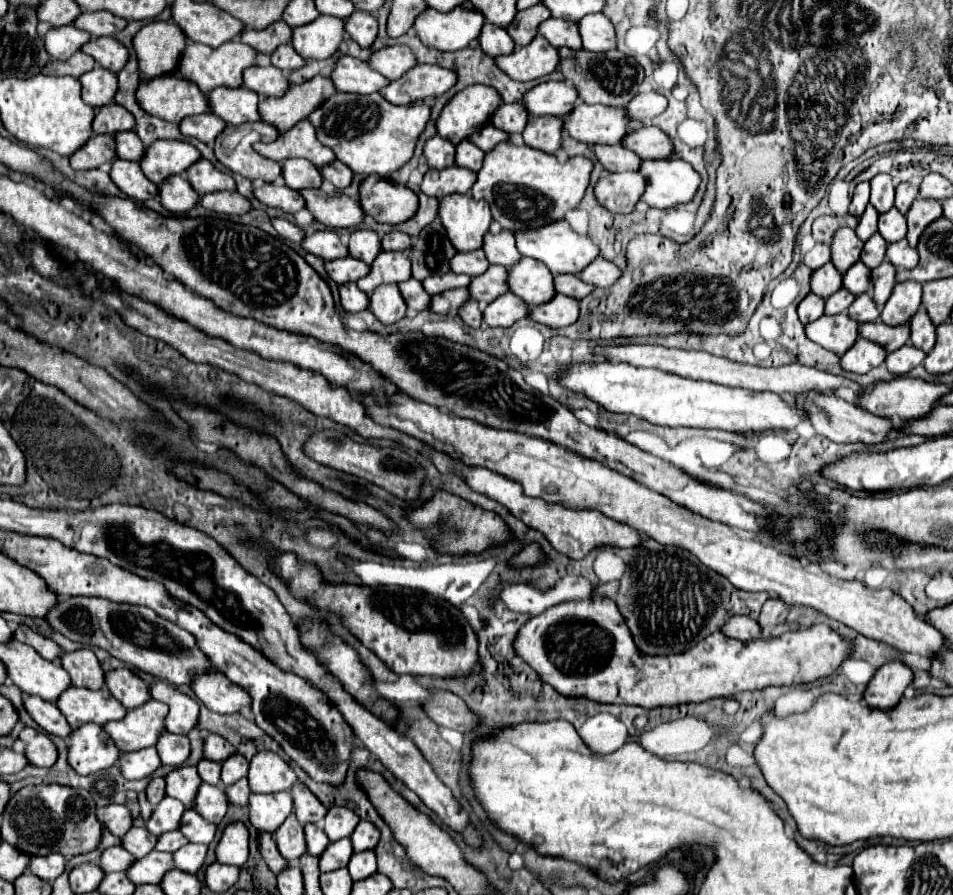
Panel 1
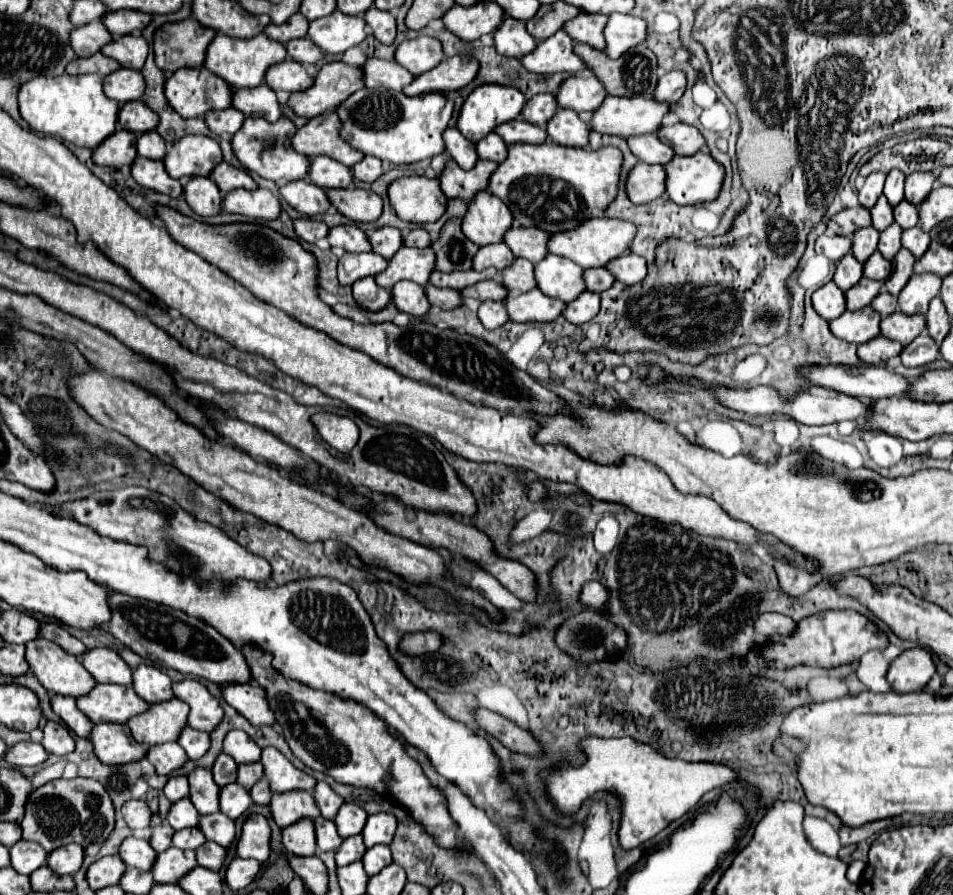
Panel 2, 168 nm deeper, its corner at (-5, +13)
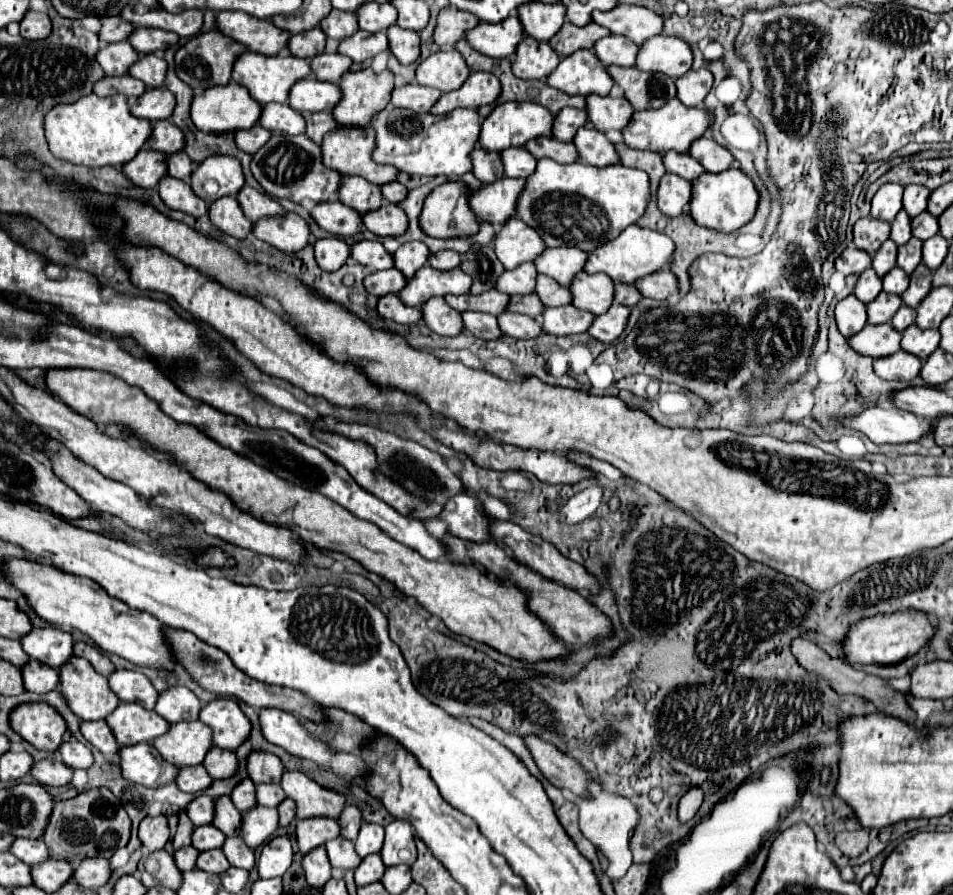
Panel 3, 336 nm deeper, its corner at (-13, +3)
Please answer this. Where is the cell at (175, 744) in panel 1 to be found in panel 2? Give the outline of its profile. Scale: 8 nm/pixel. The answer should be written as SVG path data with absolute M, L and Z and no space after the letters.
M185 727L179 737L179 745L187 751L191 761L197 761L209 751L209 733L201 733L191 727Z

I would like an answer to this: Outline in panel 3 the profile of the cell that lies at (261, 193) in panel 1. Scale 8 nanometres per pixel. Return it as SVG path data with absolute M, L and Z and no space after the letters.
M339 199L317 203L311 209L311 217L315 219L315 223L321 229L325 229L337 237L355 235L363 229L361 215L357 211L353 211L351 207L345 207Z

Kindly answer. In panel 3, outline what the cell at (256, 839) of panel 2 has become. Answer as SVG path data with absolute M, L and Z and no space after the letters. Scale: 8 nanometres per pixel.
M275 837L263 845L263 851L257 861L257 871L261 879L281 877L293 861L291 841L287 837Z

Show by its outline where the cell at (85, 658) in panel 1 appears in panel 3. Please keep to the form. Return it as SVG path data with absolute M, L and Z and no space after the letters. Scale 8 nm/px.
M115 669L109 677L109 687L111 691L121 699L121 701L131 701L131 703L139 703L145 709L153 709L155 701L157 701L157 691L151 685L151 681L137 671L129 671L129 669Z

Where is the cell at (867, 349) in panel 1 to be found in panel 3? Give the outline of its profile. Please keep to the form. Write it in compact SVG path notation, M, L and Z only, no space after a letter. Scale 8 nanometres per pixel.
M899 349L893 355L879 357L873 361L875 373L889 381L911 381L919 375L921 365L923 365L921 359L917 359L915 355L909 355L903 349Z

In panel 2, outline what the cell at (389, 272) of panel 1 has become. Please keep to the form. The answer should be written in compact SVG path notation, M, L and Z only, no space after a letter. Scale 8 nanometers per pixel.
M401 247L395 257L389 261L389 267L385 273L379 273L375 277L377 285L385 289L393 289L397 281L413 281L419 285L425 285L429 281L429 275L435 269L435 253L433 249L409 249Z

